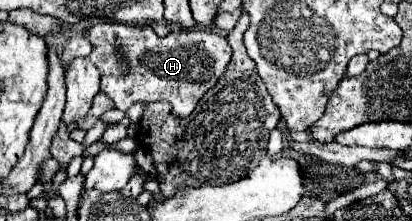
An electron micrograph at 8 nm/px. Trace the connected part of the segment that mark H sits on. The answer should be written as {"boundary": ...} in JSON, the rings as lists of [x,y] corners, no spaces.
{"boundary":[[[97,23],[83,31],[83,35],[91,41],[93,51],[89,59],[101,73],[101,91],[107,93],[119,111],[127,111],[133,103],[153,103],[165,101],[171,105],[173,117],[189,117],[199,99],[217,83],[219,75],[223,75],[231,51],[225,37],[205,29],[193,31],[171,31],[167,37],[157,37],[151,25],[125,25],[125,23]]]}

